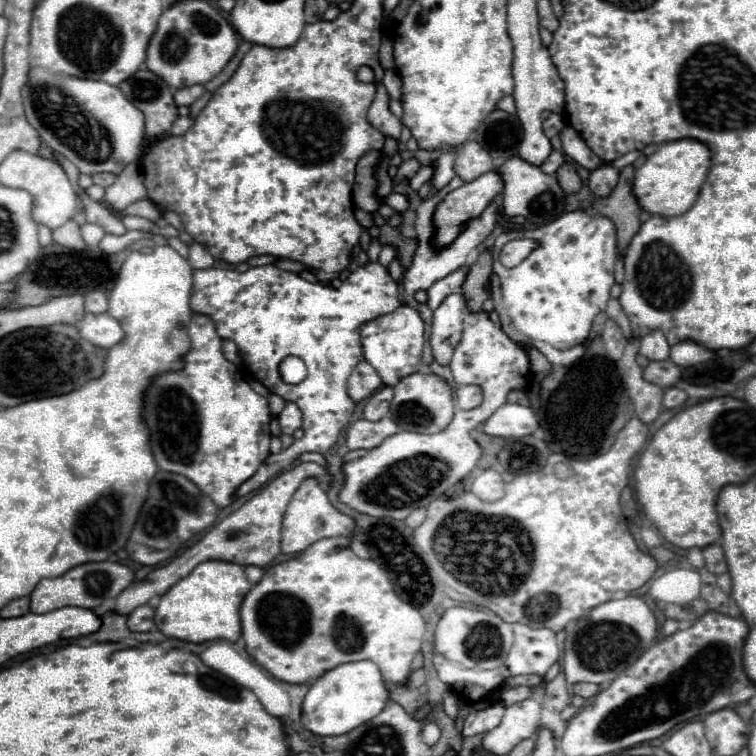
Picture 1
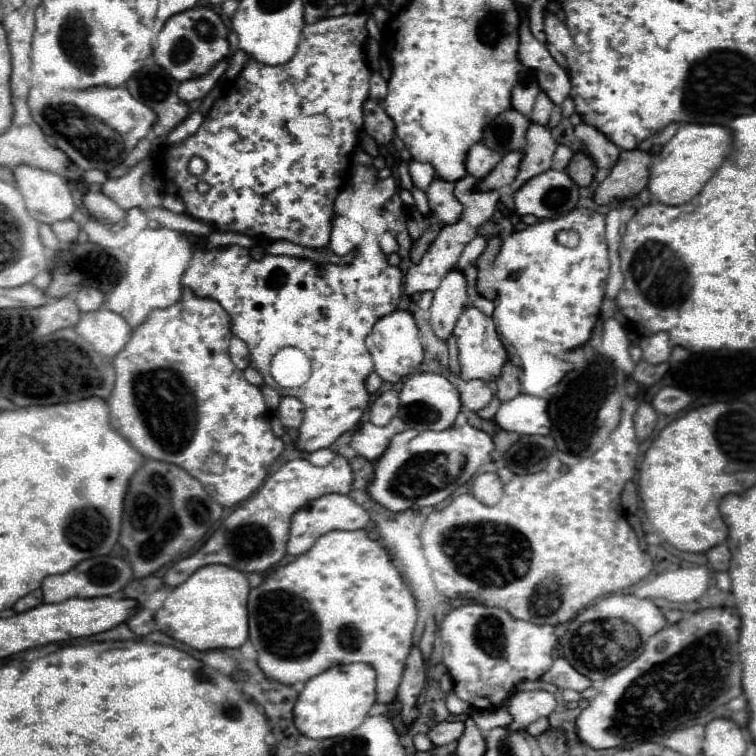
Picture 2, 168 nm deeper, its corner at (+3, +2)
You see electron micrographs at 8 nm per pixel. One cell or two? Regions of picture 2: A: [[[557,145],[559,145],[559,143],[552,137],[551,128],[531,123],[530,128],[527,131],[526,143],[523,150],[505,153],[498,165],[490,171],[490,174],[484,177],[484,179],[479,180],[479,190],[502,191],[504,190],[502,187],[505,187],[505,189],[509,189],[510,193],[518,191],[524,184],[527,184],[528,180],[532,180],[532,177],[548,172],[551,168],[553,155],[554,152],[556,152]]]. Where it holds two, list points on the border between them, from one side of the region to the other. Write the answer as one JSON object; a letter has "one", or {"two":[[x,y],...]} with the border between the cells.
{"A":{"two":[[523,150],[518,172],[508,187]]}}

